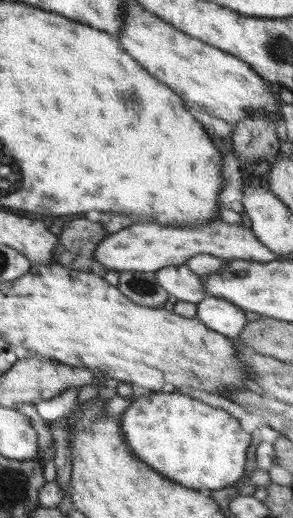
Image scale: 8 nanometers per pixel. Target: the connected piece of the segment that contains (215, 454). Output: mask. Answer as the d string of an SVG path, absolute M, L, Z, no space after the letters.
M150 392L137 397L121 415L121 429L136 456L186 487L206 493L231 486L245 475L251 433L241 428L237 417L191 396Z

